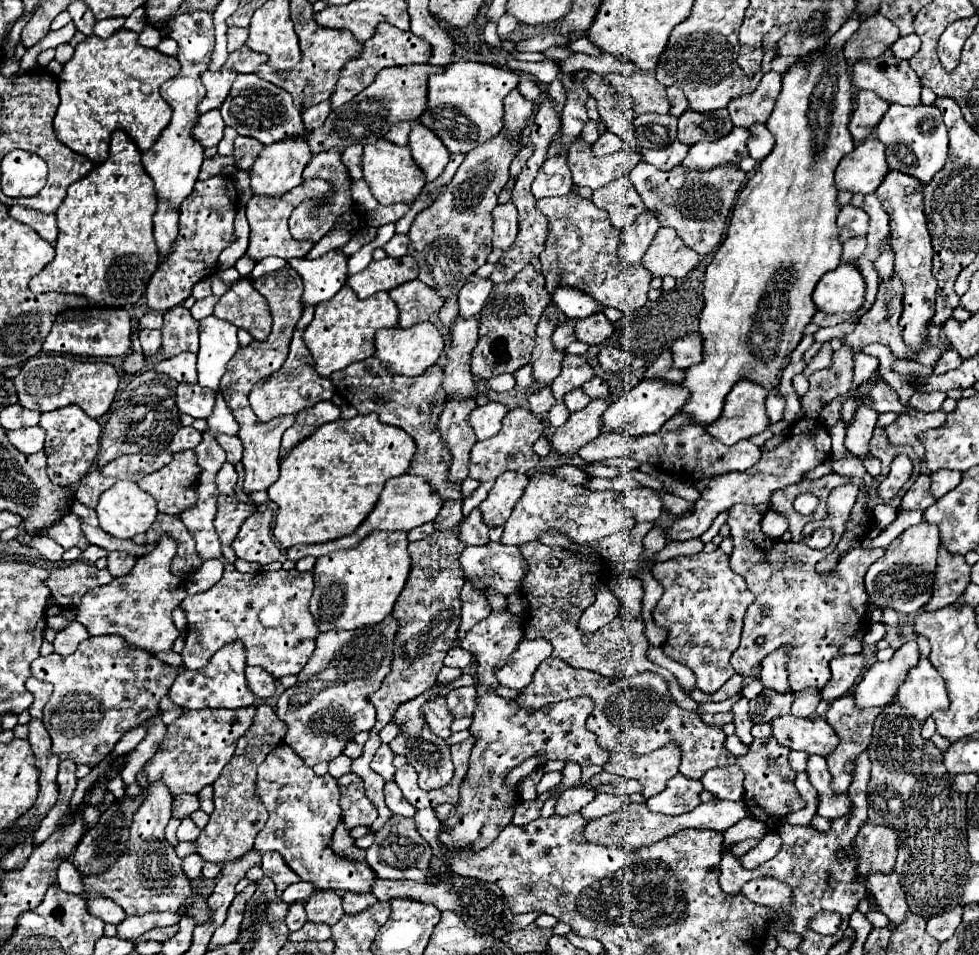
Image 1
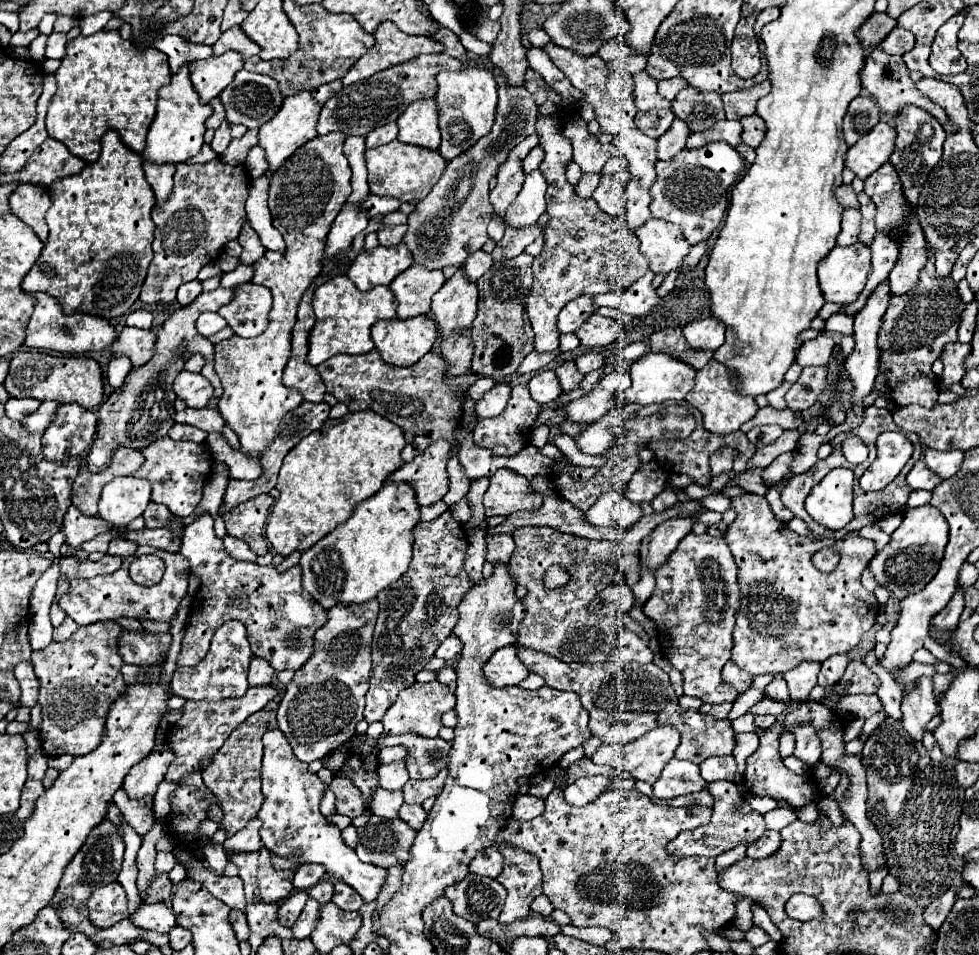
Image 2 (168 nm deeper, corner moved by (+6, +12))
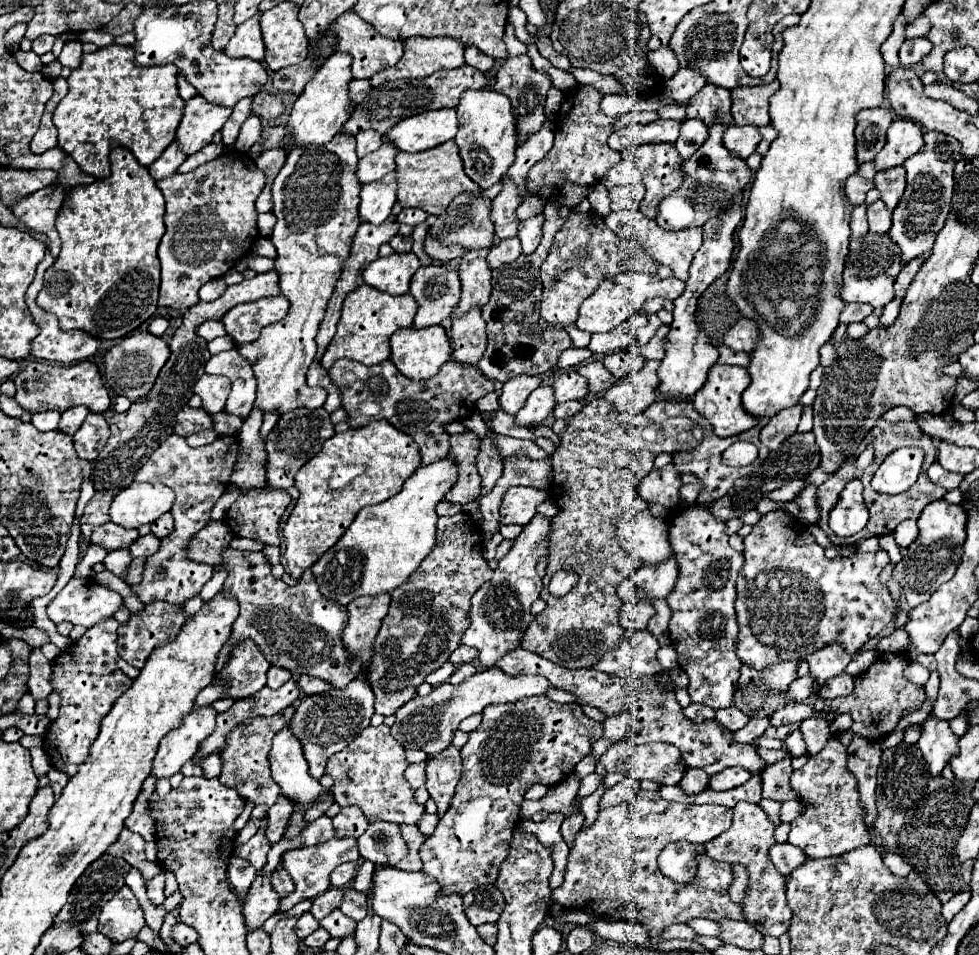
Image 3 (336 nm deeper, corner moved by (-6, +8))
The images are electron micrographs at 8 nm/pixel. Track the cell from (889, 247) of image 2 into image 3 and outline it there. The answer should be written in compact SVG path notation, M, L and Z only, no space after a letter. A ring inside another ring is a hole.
M925 132L923 140L923 148L903 164L907 170L907 190L893 210L893 226L889 230L889 236L901 250L903 264L933 248L935 236L949 214L949 202L953 196L953 166L963 158L959 152L961 146L955 138L937 132Z

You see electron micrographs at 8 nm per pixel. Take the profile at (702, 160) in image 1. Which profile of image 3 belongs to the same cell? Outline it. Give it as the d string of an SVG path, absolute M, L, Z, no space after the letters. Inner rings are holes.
M733 124L723 134L723 146L741 158L749 158L755 152L759 142L761 142L761 134L759 134L757 126Z

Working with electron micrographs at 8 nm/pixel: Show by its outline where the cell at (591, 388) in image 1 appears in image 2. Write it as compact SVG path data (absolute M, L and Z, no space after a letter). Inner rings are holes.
M587 352L587 354L579 356L575 360L575 364L581 370L581 374L589 374L589 372L595 372L595 370L599 370L599 368L605 366L605 356L597 354L597 352Z

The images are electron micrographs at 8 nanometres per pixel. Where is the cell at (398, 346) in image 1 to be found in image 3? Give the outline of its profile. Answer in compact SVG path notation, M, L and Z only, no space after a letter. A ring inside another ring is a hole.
M427 326L427 328L399 328L391 336L391 362L397 366L401 374L413 380L427 380L433 378L441 364L445 364L451 356L451 346L449 338L443 330L443 326Z

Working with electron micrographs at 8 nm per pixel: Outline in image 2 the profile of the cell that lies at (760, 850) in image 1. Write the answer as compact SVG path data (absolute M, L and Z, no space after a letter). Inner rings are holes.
M767 830L753 846L747 848L747 856L749 858L767 858L773 852L777 852L779 846L781 846L781 834Z

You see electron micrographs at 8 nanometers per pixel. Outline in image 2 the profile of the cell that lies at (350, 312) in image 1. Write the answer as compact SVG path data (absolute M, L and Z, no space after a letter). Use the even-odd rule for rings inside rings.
M337 274L335 278L321 284L313 296L313 310L317 322L309 336L309 354L307 362L319 366L335 354L367 354L375 348L371 340L371 326L379 320L395 318L397 300L389 286L375 286L369 292L359 292L355 284L345 276Z

